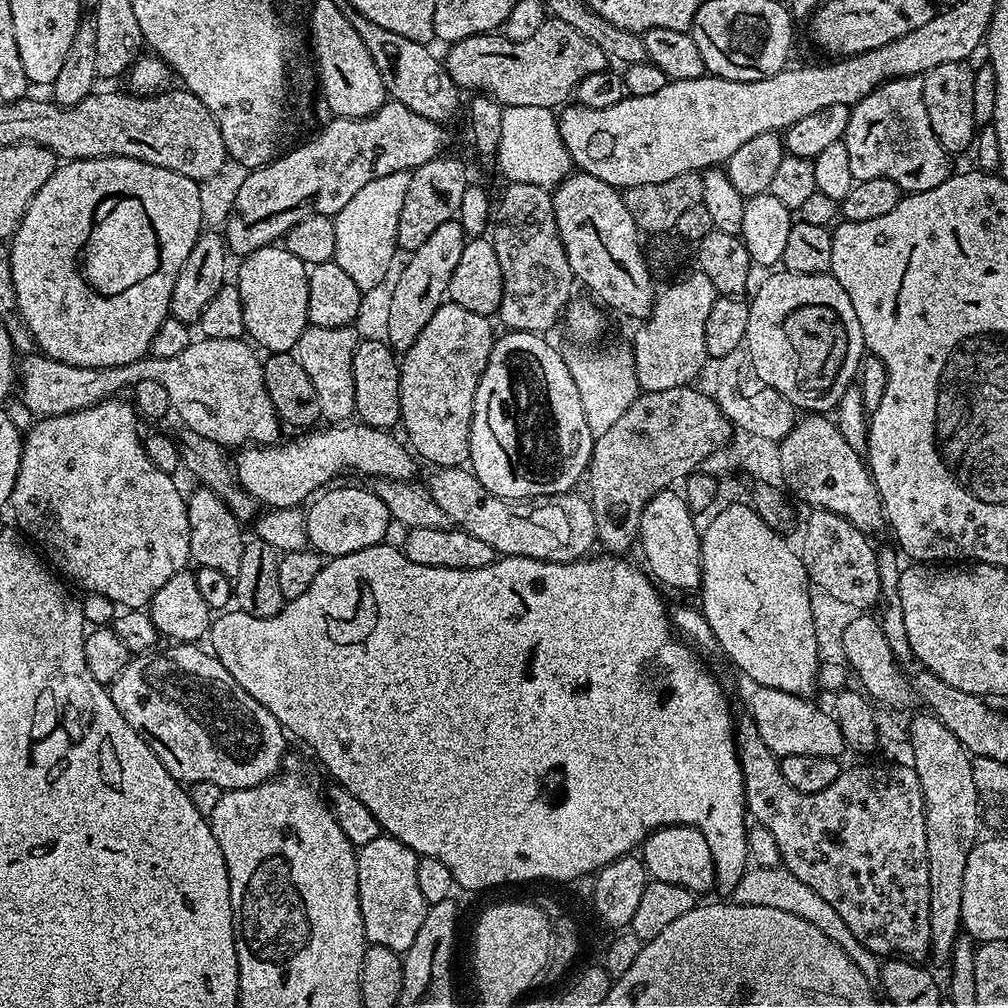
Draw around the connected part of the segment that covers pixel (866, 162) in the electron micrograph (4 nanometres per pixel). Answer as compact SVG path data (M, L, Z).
M897 76L895 80L885 80L856 104L851 105L843 142L853 181L890 178L890 182L894 182L901 193L911 194L934 190L934 186L942 186L944 179L950 175L950 154L944 149L942 142L938 142L930 126L930 114L926 114L924 102L924 81L920 76Z

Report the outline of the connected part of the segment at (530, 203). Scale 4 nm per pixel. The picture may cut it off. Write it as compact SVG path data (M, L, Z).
M510 182L499 204L497 219L502 222L490 234L490 239L496 255L498 264L502 269L503 296L497 315L500 316L504 328L509 331L535 332L546 334L557 322L558 316L563 315L567 309L574 285L575 276L570 270L569 260L566 258L565 248L562 246L560 235L557 232L557 222L554 218L552 195L547 190L536 184Z

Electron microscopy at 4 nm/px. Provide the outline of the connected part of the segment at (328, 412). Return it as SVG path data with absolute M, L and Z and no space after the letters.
M309 326L296 343L295 358L310 377L310 383L318 394L321 417L329 425L339 426L356 416L354 350L360 342L360 335L352 326Z

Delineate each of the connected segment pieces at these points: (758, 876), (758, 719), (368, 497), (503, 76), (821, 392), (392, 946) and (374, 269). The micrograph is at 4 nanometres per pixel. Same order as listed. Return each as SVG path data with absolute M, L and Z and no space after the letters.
M782 866L749 867L742 874L736 889L732 891L731 899L742 906L770 906L770 910L786 910L786 914L794 914L794 918L802 918L806 922L810 922L810 926L816 926L818 930L822 930L822 934L826 934L826 938L830 938L830 942L834 942L847 954L850 962L854 962L854 966L858 968L862 978L870 986L877 983L878 957L870 950L866 950L866 946L862 946L862 942L858 942L858 938L854 938L854 934L850 934L850 926L846 926L846 922L842 922L842 918L838 918L838 910L834 910L834 906L830 906L830 902L826 902L826 898L822 898L822 894L814 894L814 890L810 890L810 886L806 886L806 882L794 878L794 874L790 874L790 870L786 870Z
M747 678L741 681L740 692L748 699L747 715L773 756L779 758L790 754L814 754L836 758L841 755L840 751L845 751L842 730L831 711L823 712L818 705L811 704L811 699L795 696L786 690L753 684Z
M337 486L323 491L305 513L309 545L321 555L331 558L345 556L381 543L392 524L386 504L371 489Z
M546 18L526 42L510 42L503 34L485 34L457 40L449 48L452 49L448 57L443 57L442 63L456 87L469 88L472 94L492 96L504 107L559 109L569 103L586 74L605 71L610 64L608 57L590 42L590 38L582 38L574 26L551 18Z
M776 271L761 282L756 297L751 297L748 305L748 325L744 335L748 357L750 362L754 362L754 370L758 370L758 378L762 378L766 386L778 390L778 394L790 401L793 408L812 414L827 413L838 403L834 392L832 396L832 387L839 382L843 372L857 371L860 358L866 351L854 306L846 290L842 290L831 274Z
M381 834L357 851L358 902L362 910L364 938L368 944L386 946L386 950L401 954L410 950L429 907L418 886L419 861L420 857L410 850L410 846L387 834Z
M395 172L386 174L386 178L374 178L374 182L366 182L366 186L362 186L362 190L358 190L358 194L354 194L354 198L350 198L350 202L346 202L346 206L342 206L342 210L334 218L334 259L354 282L354 286L360 288L361 293L377 286L390 267L390 258L397 248L398 222L402 214L402 201L406 199L408 178L408 172Z

